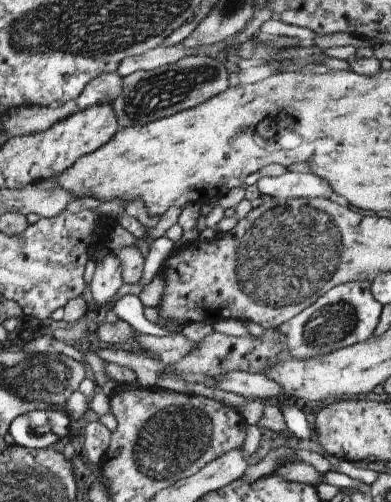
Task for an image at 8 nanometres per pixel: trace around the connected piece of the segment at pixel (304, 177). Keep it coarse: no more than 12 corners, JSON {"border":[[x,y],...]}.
{"border":[[287,171],[256,183],[276,199],[334,196],[314,173]]}

